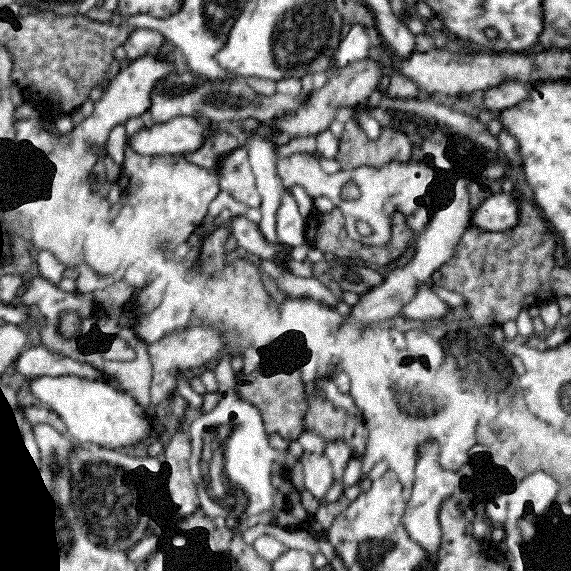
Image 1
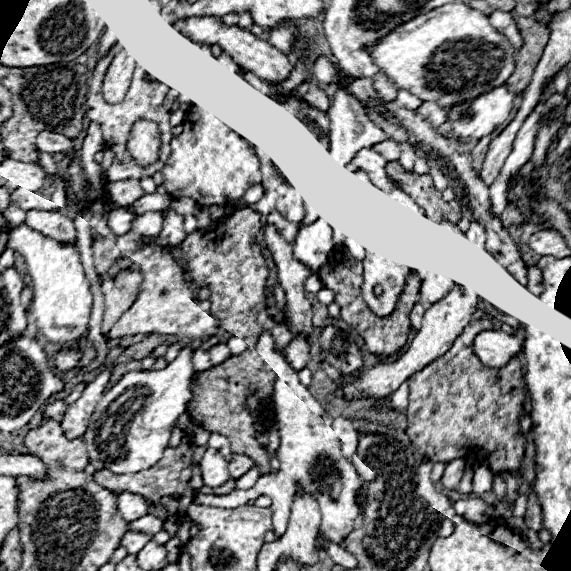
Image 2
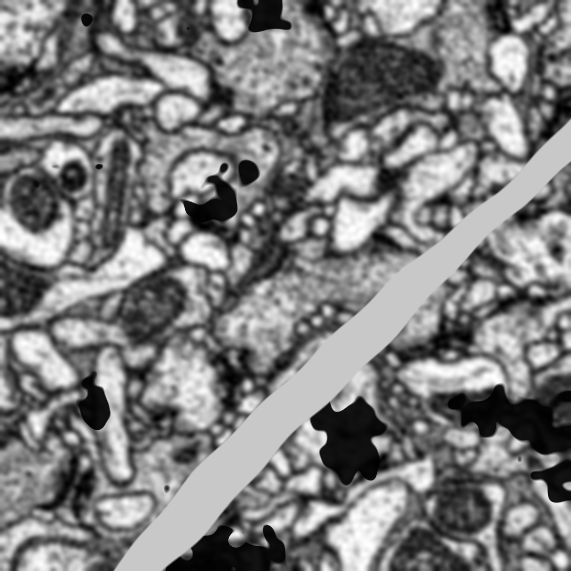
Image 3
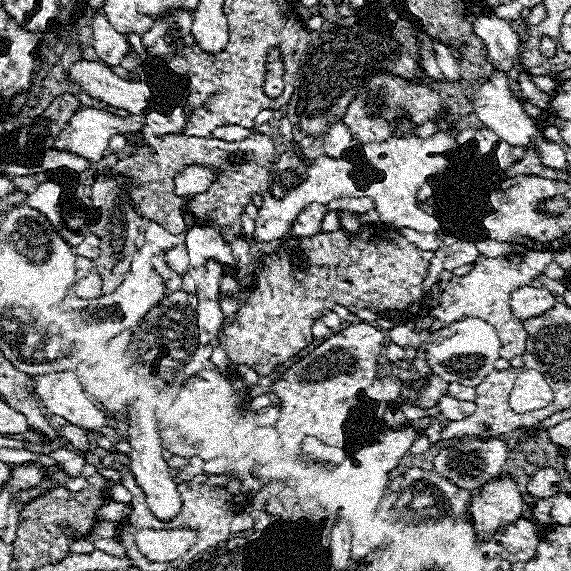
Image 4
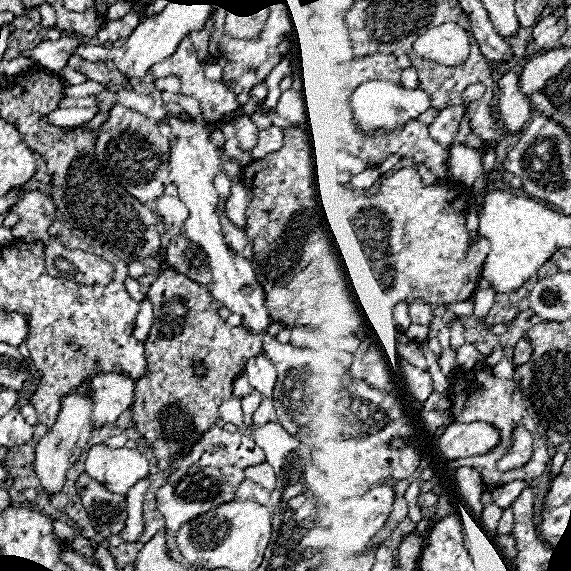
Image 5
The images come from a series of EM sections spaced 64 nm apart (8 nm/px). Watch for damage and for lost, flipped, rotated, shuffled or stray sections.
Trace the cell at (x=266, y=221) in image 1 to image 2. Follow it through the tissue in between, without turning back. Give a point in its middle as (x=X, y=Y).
(x=351, y=130)

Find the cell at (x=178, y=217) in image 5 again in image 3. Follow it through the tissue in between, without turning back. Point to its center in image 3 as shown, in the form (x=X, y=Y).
(x=351, y=149)

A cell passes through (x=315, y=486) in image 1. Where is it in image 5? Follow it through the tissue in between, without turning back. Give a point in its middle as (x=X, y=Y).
(x=294, y=108)

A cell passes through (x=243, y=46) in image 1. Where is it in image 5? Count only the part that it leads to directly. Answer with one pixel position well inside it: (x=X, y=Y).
(x=234, y=536)

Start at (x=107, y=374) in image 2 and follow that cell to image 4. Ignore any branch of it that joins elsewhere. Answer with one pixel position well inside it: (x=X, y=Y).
(x=463, y=394)

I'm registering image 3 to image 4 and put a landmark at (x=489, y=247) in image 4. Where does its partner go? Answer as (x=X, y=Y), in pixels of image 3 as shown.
(x=507, y=289)

